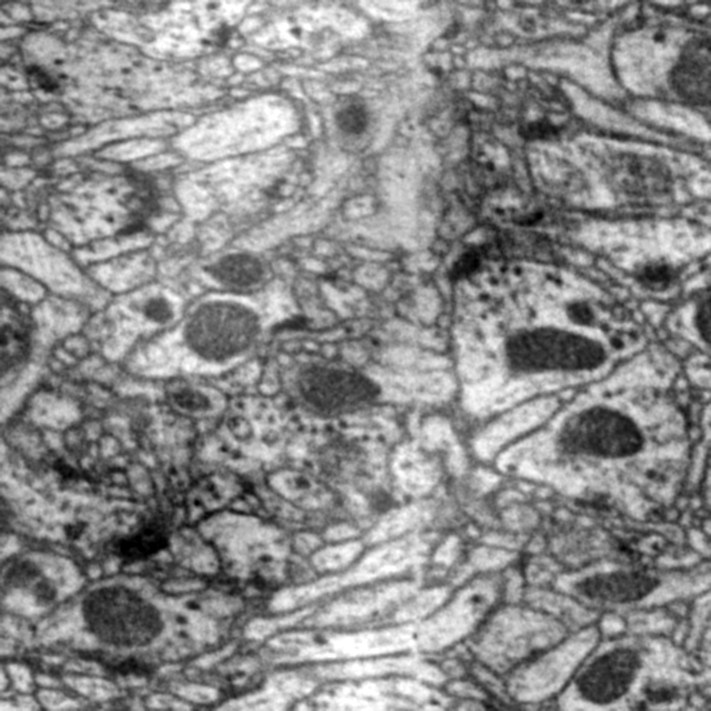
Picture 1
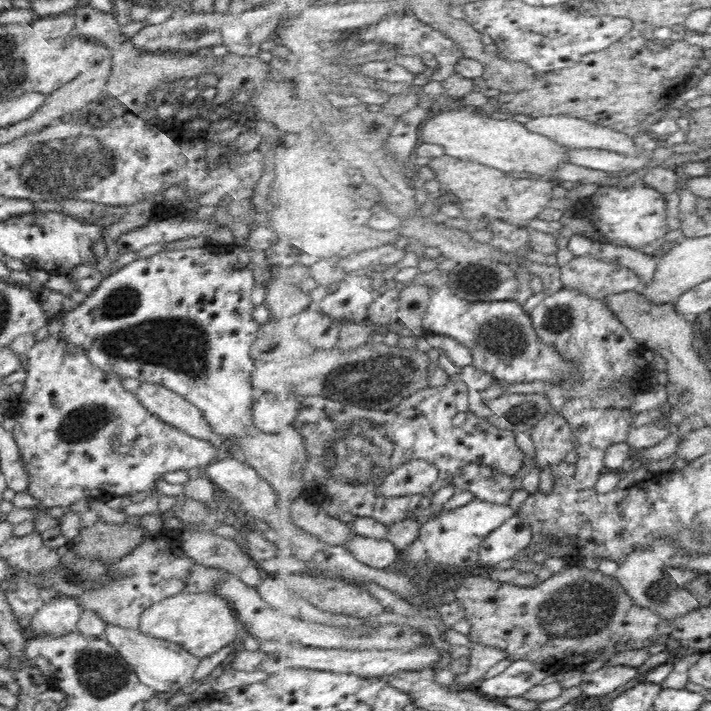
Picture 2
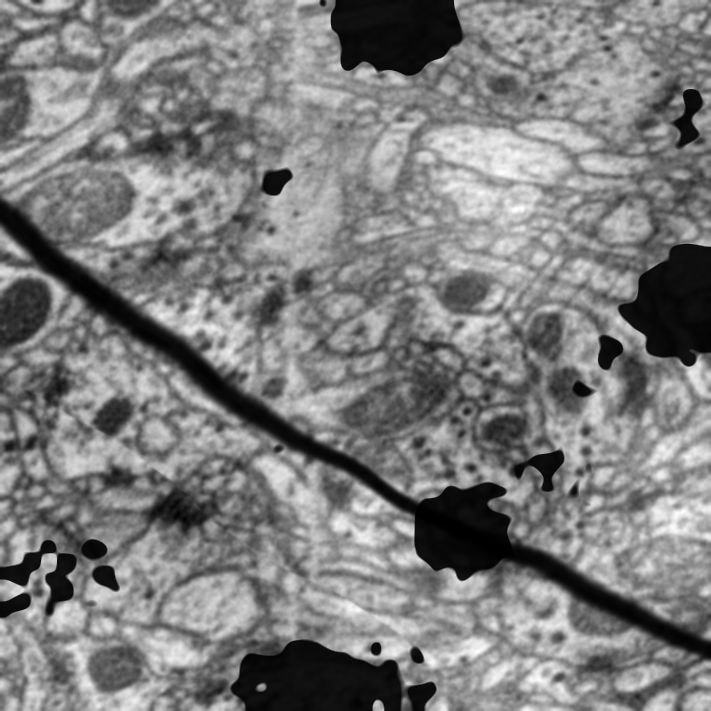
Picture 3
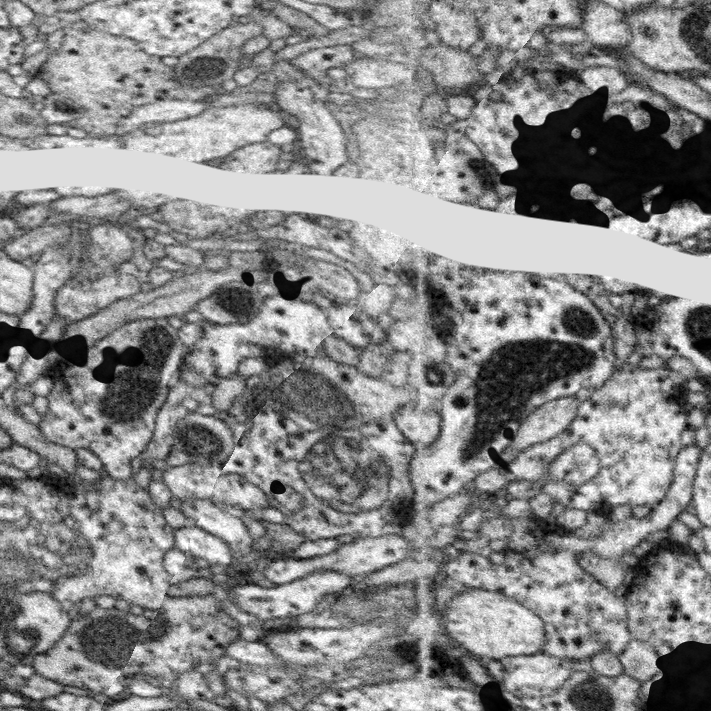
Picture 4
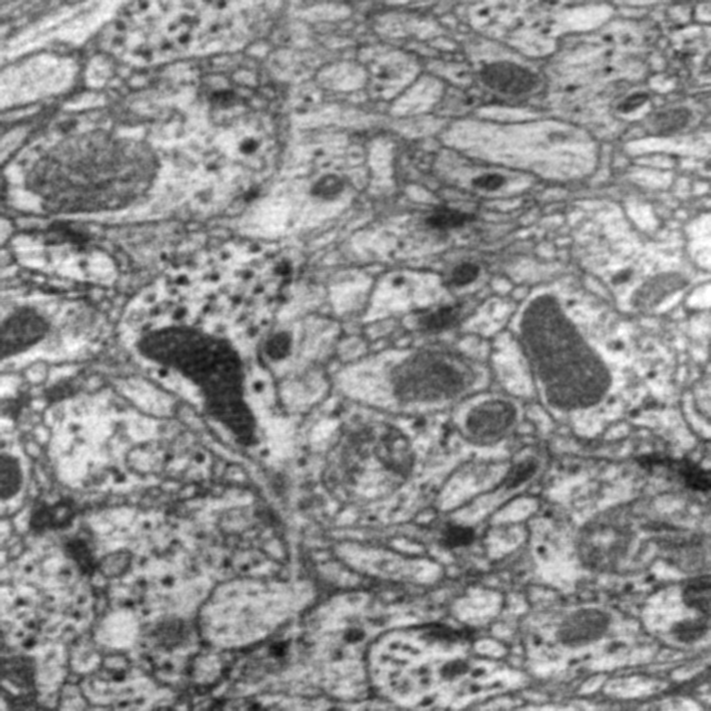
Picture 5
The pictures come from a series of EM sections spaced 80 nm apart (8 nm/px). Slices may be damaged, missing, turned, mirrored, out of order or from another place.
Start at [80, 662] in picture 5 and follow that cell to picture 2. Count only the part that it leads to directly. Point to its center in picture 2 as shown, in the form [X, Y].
[58, 617]

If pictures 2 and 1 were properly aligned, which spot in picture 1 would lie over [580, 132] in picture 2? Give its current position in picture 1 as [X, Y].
[140, 123]

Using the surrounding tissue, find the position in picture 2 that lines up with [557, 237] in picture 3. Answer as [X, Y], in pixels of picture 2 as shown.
[564, 230]

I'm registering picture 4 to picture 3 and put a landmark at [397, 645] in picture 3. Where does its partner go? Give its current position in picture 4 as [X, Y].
[323, 667]

